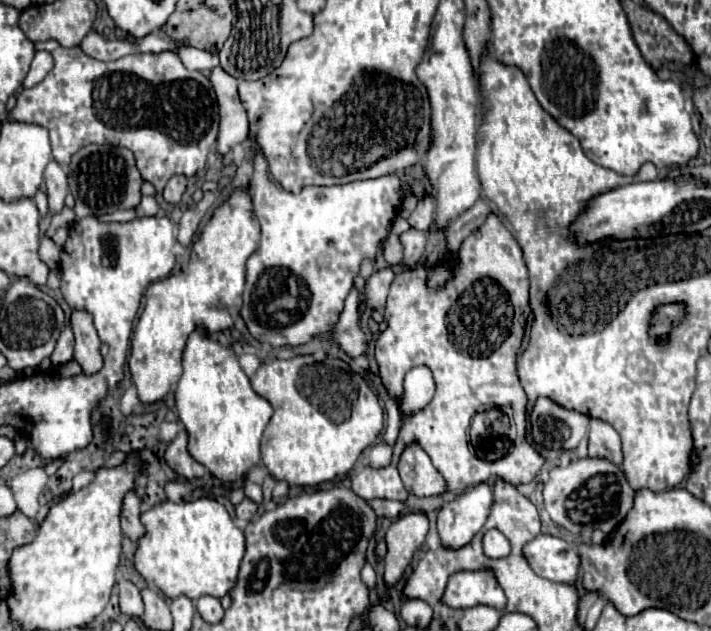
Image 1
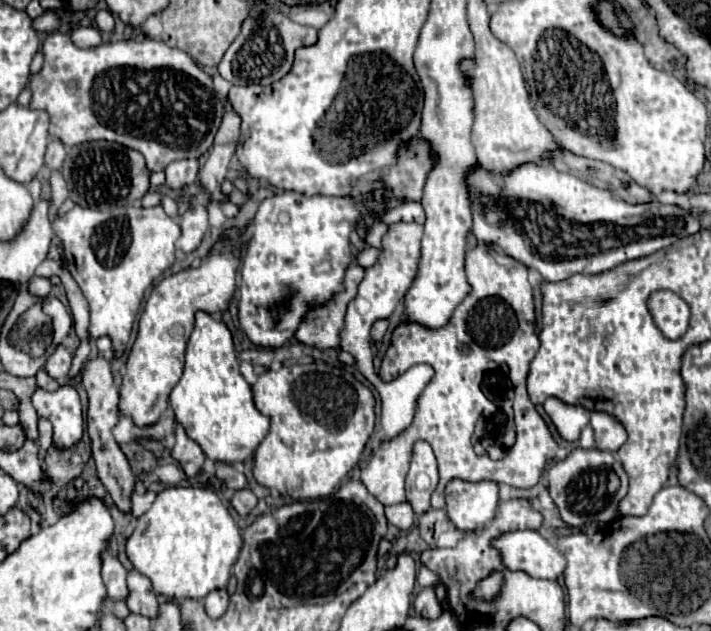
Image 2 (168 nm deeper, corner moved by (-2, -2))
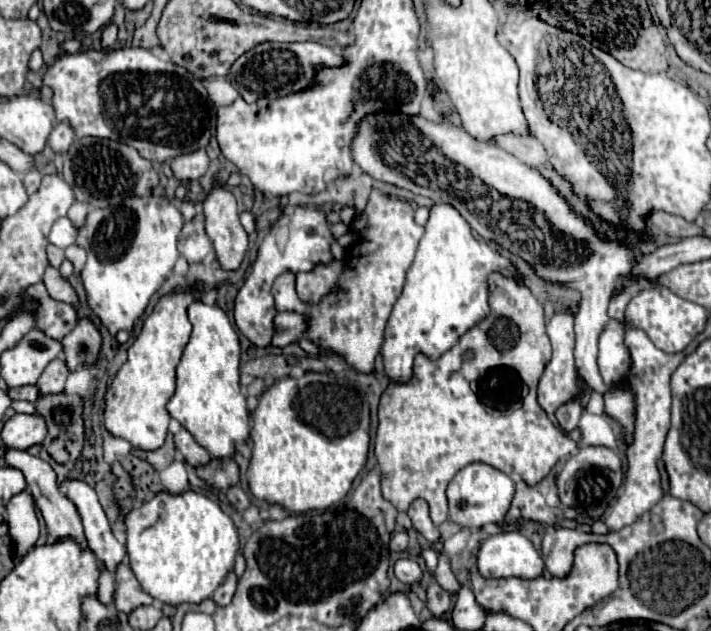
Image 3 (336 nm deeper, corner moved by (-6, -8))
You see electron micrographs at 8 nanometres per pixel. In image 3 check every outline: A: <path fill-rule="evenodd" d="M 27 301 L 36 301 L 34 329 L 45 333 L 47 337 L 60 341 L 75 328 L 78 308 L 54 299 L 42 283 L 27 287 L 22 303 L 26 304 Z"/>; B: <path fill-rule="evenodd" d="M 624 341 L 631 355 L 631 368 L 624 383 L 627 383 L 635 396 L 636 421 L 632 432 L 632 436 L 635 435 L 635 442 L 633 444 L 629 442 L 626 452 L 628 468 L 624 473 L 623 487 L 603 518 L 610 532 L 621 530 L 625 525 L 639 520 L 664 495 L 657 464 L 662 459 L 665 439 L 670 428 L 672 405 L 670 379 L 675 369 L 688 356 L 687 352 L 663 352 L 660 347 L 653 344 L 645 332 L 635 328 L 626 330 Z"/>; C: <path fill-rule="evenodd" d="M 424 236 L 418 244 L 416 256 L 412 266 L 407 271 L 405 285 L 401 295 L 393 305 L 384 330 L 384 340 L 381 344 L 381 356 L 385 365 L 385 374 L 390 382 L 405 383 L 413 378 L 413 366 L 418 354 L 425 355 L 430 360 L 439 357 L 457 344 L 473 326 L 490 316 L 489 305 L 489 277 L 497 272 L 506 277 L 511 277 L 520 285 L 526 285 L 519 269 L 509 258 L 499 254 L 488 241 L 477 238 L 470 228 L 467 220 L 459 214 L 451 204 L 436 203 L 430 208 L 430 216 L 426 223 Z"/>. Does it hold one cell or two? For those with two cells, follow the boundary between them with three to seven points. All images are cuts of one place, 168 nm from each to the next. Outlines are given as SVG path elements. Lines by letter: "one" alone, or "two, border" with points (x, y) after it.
A: one
B: one
C: one

